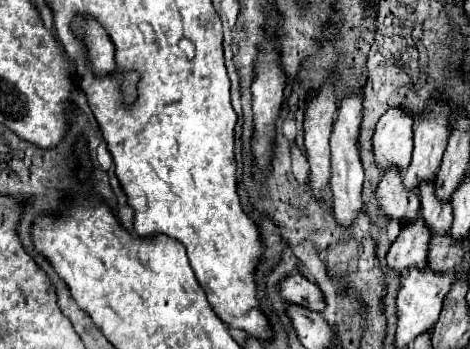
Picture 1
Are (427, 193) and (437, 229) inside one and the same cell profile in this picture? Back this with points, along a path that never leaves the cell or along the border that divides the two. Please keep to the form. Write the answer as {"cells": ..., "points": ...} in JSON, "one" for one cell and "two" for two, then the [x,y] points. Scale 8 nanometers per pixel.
{"cells":"one","points":[[435,213],[435,223]]}

